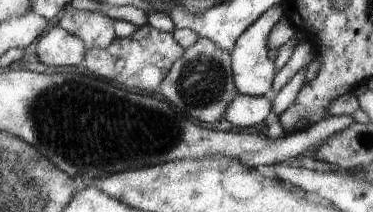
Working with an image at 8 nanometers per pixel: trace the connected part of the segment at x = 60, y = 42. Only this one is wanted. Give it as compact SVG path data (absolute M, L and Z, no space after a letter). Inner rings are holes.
M55 25L39 39L35 58L48 67L76 66L85 53L83 41Z

